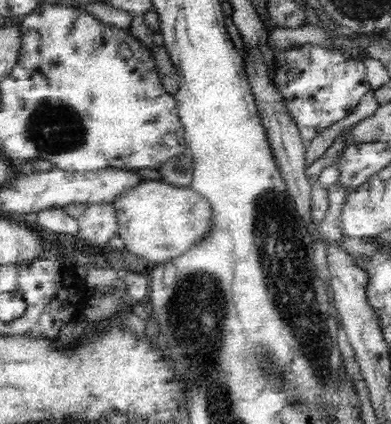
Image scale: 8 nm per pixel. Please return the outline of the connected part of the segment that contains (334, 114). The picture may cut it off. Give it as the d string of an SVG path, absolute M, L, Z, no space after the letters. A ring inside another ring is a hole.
M303 43L299 46L272 49L277 70L271 74L274 85L289 117L303 142L311 142L319 132L349 116L370 89L362 59L343 55L340 49Z

